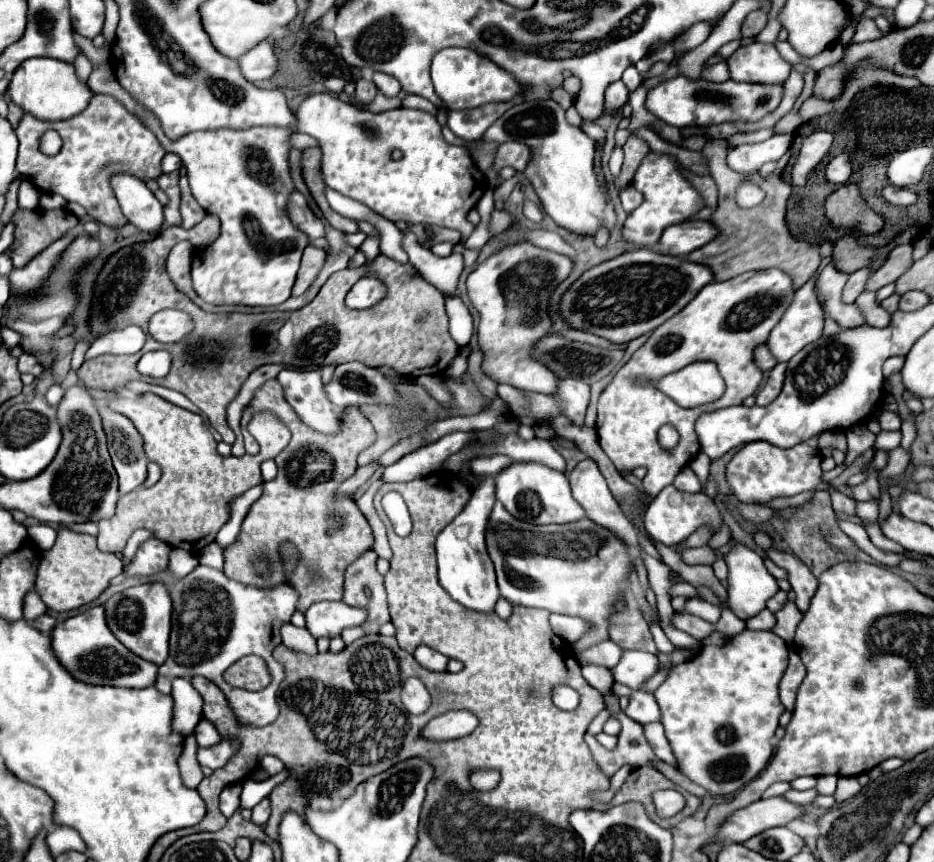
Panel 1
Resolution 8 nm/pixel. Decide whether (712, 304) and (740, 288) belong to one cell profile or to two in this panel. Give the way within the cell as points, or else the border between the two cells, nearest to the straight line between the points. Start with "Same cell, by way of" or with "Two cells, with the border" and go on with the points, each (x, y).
Same cell, by way of (727, 296)

